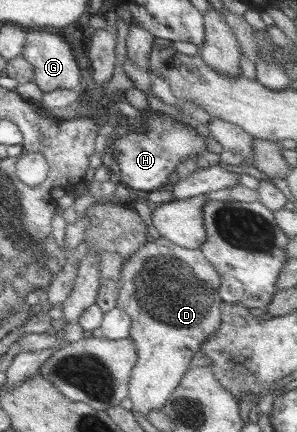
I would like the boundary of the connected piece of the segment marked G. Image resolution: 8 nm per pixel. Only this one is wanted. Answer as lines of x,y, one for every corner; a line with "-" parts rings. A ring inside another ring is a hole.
47,31
27,32
21,57
33,68
33,82
43,93
54,89
68,89
68,91
81,90
80,67
70,45
60,36

